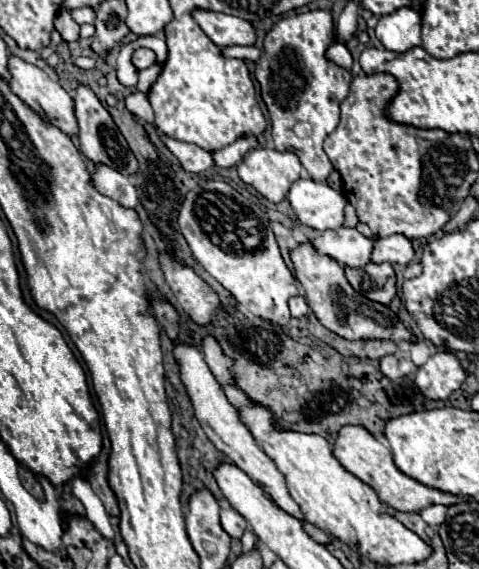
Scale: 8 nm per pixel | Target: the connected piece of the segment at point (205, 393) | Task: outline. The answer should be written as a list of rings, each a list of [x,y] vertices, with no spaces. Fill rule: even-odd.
[[[177,343],[175,345],[175,359],[181,367],[181,379],[187,387],[187,393],[189,393],[191,401],[193,401],[195,417],[199,419],[199,423],[201,423],[205,435],[209,437],[209,441],[219,451],[223,451],[241,471],[245,471],[257,485],[261,485],[283,511],[297,517],[301,521],[305,533],[311,539],[315,539],[321,545],[327,545],[329,541],[337,543],[337,539],[331,533],[325,533],[323,529],[317,529],[313,523],[309,523],[309,521],[305,521],[305,517],[301,517],[301,509],[297,509],[297,503],[293,501],[293,497],[289,497],[289,487],[285,485],[285,477],[281,477],[281,471],[263,453],[263,449],[253,441],[253,435],[249,433],[249,429],[245,429],[245,425],[241,425],[241,421],[237,421],[237,413],[233,413],[233,405],[229,405],[229,401],[225,401],[225,393],[221,393],[221,385],[217,385],[217,379],[213,377],[213,373],[209,373],[209,367],[205,365],[203,353],[195,347],[187,347],[187,345]]]

